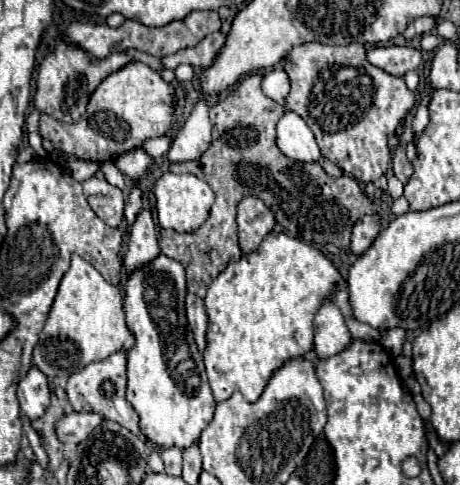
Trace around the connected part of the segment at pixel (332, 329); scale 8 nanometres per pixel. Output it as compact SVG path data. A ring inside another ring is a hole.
M325 303L319 309L313 321L313 331L315 331L315 351L319 359L333 357L351 343L345 319L339 307L333 303Z

